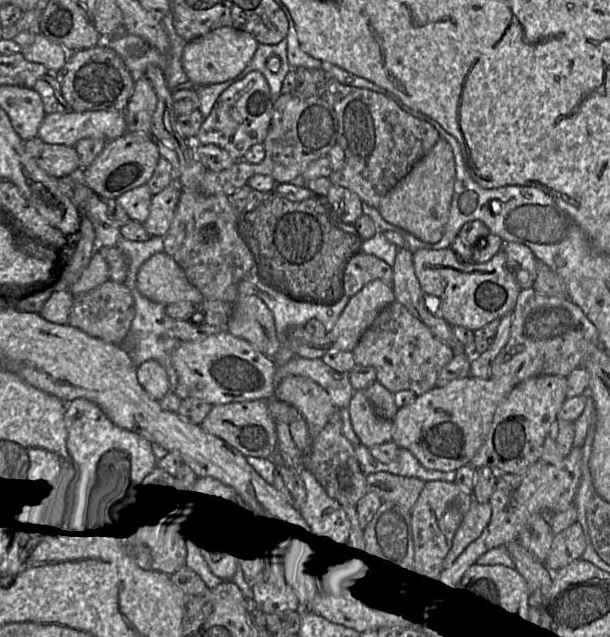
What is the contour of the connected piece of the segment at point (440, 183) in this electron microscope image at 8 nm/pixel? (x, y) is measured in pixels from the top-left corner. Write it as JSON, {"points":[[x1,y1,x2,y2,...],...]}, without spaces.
{"points":[[440,137,409,173,382,197,377,210,388,223,405,229,424,242,437,243,449,218,455,176,452,148]]}

